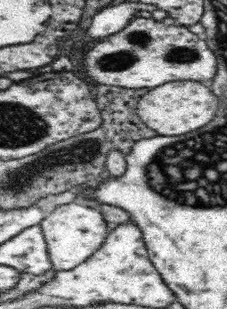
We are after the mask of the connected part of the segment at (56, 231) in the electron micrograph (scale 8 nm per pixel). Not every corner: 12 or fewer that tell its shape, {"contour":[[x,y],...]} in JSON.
{"contour":[[80,200],[40,222],[53,269],[85,263],[110,232]]}

